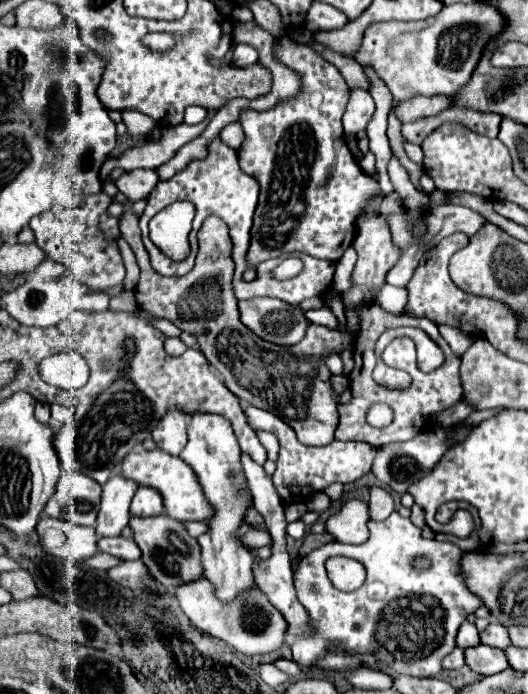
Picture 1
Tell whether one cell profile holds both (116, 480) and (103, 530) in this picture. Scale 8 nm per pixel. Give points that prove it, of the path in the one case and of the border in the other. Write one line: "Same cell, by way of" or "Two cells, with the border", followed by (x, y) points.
Same cell, by way of (120, 497), (112, 529)

